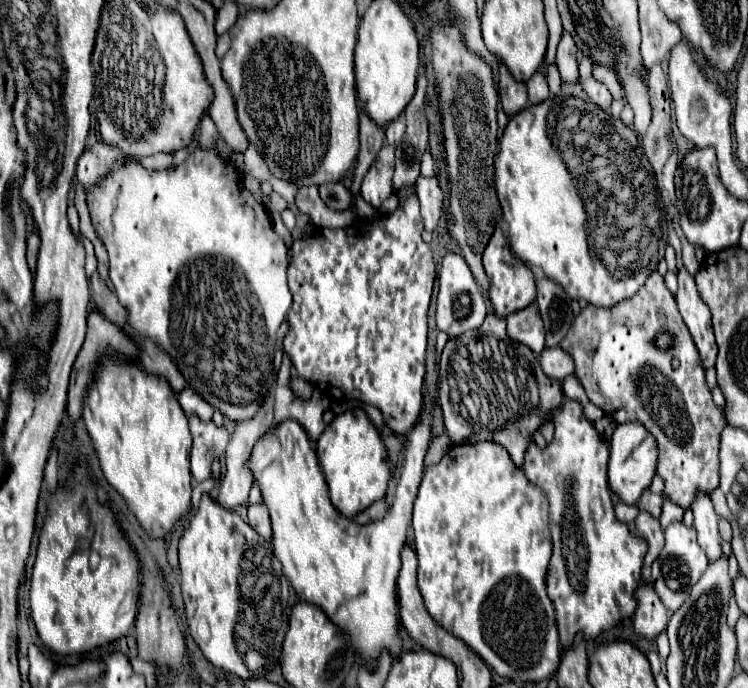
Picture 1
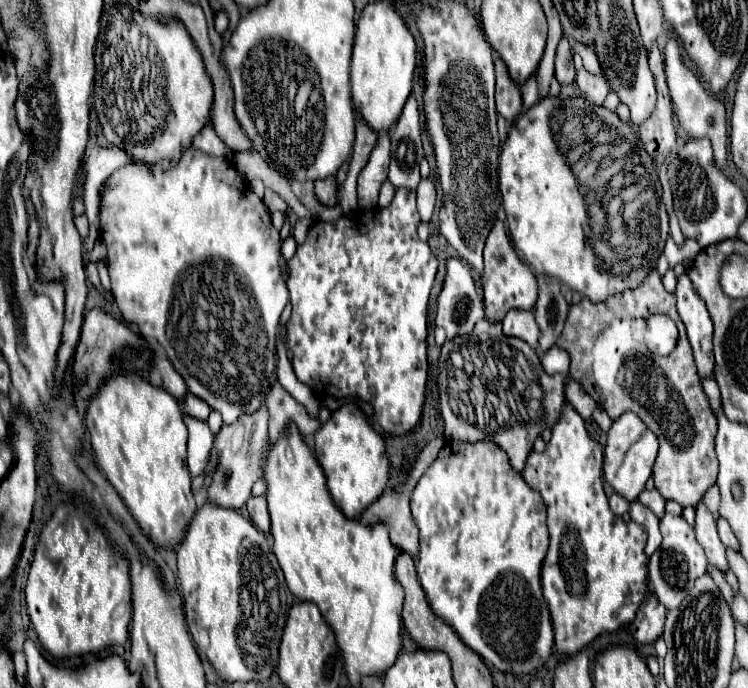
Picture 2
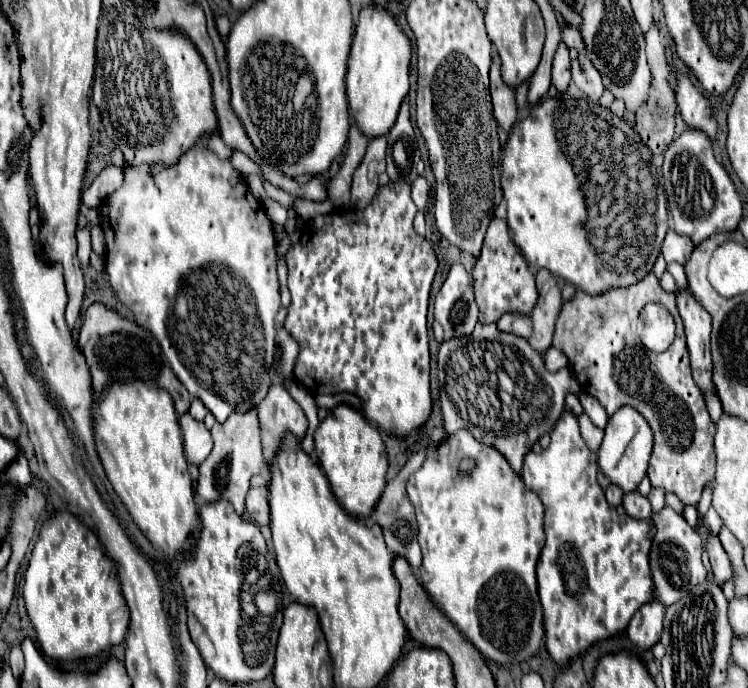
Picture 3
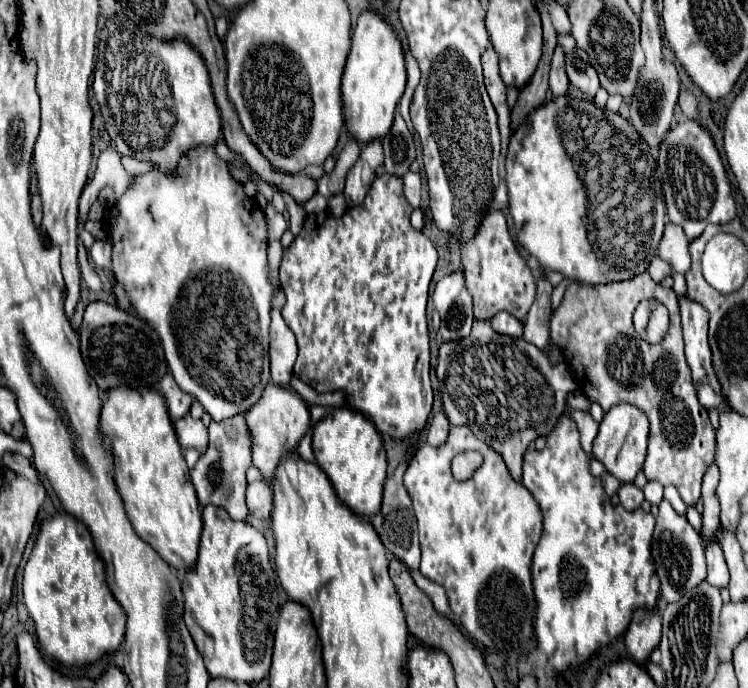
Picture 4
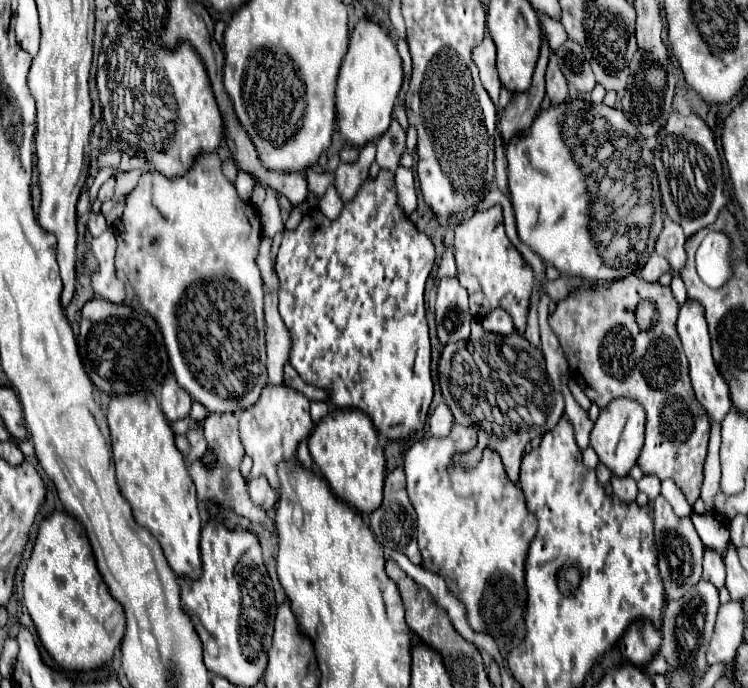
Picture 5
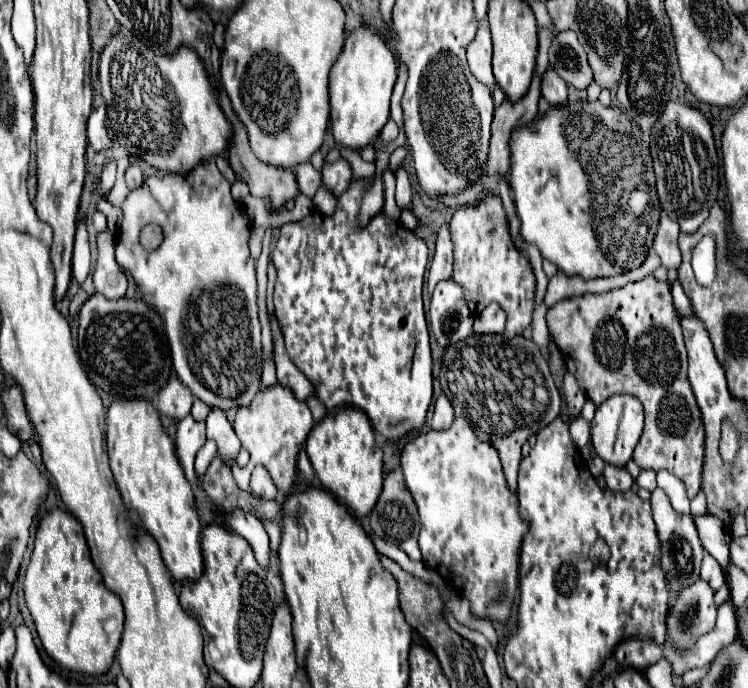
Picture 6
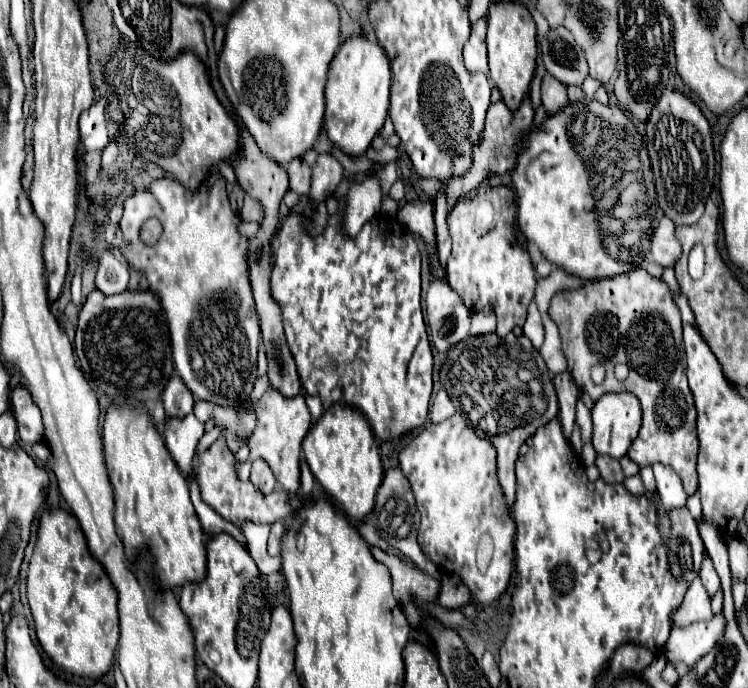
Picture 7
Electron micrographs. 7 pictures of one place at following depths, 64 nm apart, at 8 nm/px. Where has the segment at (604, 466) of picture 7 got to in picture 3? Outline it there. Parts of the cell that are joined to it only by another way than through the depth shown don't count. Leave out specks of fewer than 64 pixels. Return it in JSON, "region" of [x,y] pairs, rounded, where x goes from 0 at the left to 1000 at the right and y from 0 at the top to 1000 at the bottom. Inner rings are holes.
{"region":[[[853,715],[834,718],[834,741],[840,744],[840,750],[872,762],[872,738],[869,738],[864,721],[858,721]]]}

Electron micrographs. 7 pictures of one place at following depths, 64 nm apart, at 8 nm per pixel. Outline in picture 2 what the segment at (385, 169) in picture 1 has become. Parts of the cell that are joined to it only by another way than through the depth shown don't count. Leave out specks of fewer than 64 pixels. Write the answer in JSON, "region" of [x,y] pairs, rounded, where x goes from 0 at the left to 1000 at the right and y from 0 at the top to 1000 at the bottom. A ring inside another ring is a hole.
{"region":[[[505,192],[505,198],[508,203],[497,218],[497,227],[489,244],[481,250],[481,259],[479,259],[479,294],[487,305],[500,305],[505,299],[508,273],[519,259],[519,241],[524,230],[519,192]]]}

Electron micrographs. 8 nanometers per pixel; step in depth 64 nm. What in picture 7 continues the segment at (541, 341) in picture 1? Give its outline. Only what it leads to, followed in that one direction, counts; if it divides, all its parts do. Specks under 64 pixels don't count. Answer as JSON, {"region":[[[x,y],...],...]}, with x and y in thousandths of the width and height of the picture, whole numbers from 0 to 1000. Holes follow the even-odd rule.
{"region":[[[658,442],[650,451],[642,451],[642,453],[631,456],[628,485],[642,488],[642,485],[655,485],[660,480],[663,480],[663,456],[658,453]]]}

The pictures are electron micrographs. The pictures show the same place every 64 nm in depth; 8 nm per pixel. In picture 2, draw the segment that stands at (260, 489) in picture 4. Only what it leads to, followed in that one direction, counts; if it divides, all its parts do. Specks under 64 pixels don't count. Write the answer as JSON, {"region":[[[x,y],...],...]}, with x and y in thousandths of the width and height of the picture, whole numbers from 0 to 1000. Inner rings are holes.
{"region":[[[337,721],[332,727],[332,750],[337,756],[337,762],[350,770],[356,779],[361,776],[361,750],[358,750],[358,738],[356,738],[356,724],[353,721]]]}

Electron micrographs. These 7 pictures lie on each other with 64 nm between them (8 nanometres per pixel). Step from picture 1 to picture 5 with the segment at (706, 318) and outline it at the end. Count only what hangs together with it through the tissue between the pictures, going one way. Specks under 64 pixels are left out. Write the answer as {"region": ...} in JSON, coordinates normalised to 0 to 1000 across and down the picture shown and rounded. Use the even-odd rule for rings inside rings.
{"region":[[[925,436],[912,442],[909,459],[906,459],[906,485],[912,491],[912,503],[914,503],[917,520],[922,526],[922,549],[925,549],[925,561],[928,561],[928,570],[930,570],[930,581],[941,590],[941,596],[947,599],[949,608],[965,610],[979,596],[979,584],[976,584],[976,576],[973,576],[973,561],[971,561],[968,549],[963,547],[963,541],[960,541],[960,535],[952,523],[947,471],[941,465],[941,448],[936,448]]]}

